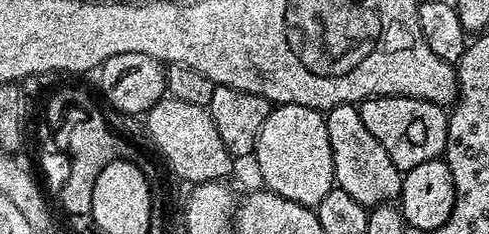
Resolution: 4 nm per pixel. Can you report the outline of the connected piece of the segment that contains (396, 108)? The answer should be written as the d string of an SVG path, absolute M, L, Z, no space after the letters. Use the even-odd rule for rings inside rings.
M371 97L359 102L361 123L371 132L373 139L385 147L385 155L393 159L400 171L417 167L426 161L433 161L444 156L447 147L448 110L441 105L434 105L425 99L408 97Z

